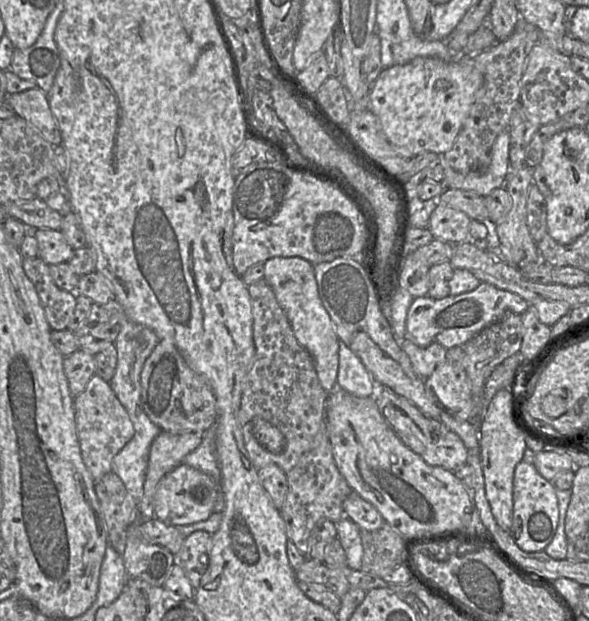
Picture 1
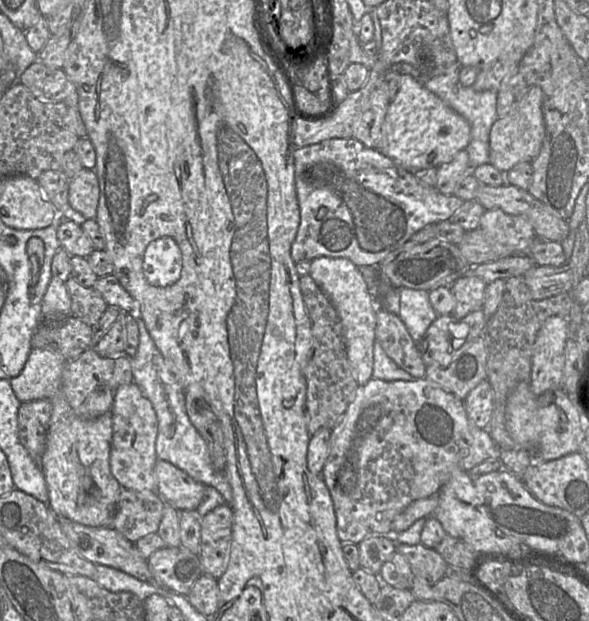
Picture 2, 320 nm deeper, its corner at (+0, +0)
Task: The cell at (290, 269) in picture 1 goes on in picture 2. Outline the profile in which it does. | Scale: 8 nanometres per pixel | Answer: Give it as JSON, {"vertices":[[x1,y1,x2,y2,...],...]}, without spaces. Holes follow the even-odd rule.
{"vertices":[[322,256,308,262,307,266,308,274,325,293,337,311,342,326,348,363,355,381,361,386,372,377,378,306,369,292,360,268,350,260]]}

